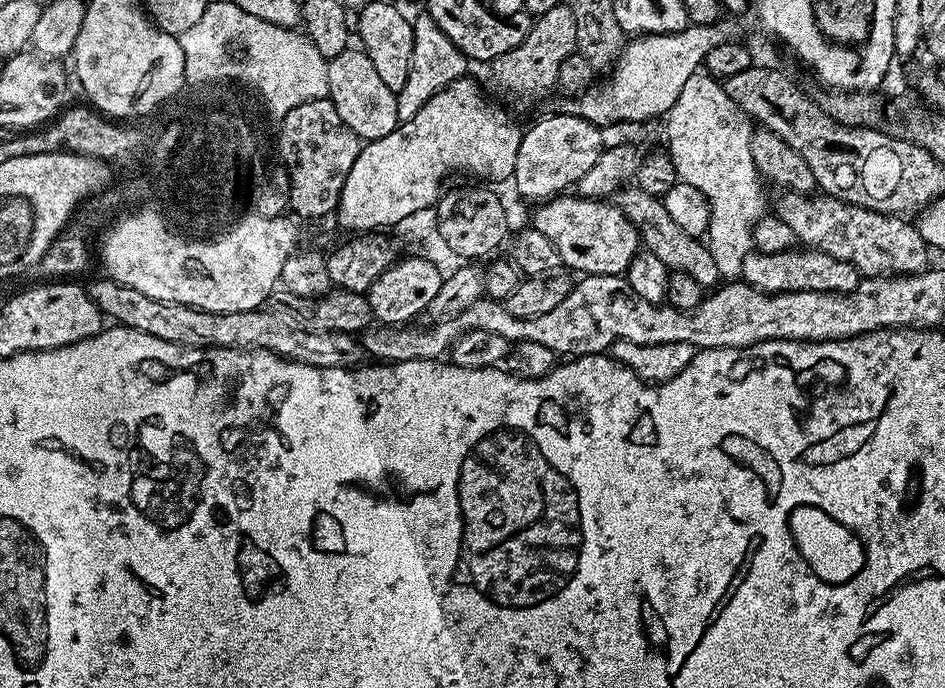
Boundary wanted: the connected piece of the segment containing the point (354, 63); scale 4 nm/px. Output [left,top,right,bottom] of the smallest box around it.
[327,48,399,141]

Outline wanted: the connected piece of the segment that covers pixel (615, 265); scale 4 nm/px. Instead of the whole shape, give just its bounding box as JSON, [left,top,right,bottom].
[530,194,641,276]

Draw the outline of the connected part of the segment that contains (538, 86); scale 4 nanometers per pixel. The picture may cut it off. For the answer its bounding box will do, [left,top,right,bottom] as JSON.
[491,2,577,104]

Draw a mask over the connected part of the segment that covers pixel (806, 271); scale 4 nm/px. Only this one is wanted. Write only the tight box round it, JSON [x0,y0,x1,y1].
[740,250,862,295]

